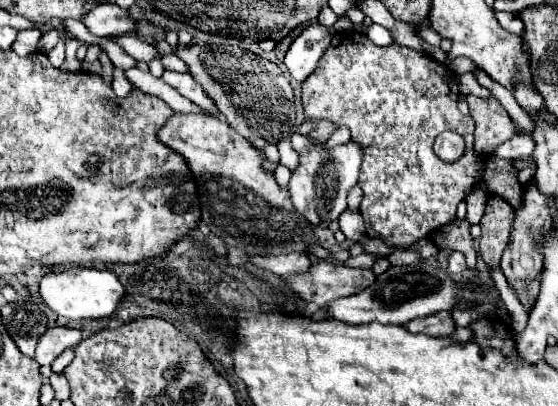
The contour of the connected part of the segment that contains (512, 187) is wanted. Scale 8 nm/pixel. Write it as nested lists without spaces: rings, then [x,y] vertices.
[[[491,155],[487,159],[483,179],[485,179],[485,183],[487,183],[487,187],[489,187],[491,193],[499,195],[501,199],[505,199],[513,207],[521,207],[527,183],[521,183],[517,179],[517,173],[519,171],[513,165],[513,161],[499,159],[499,157]]]

